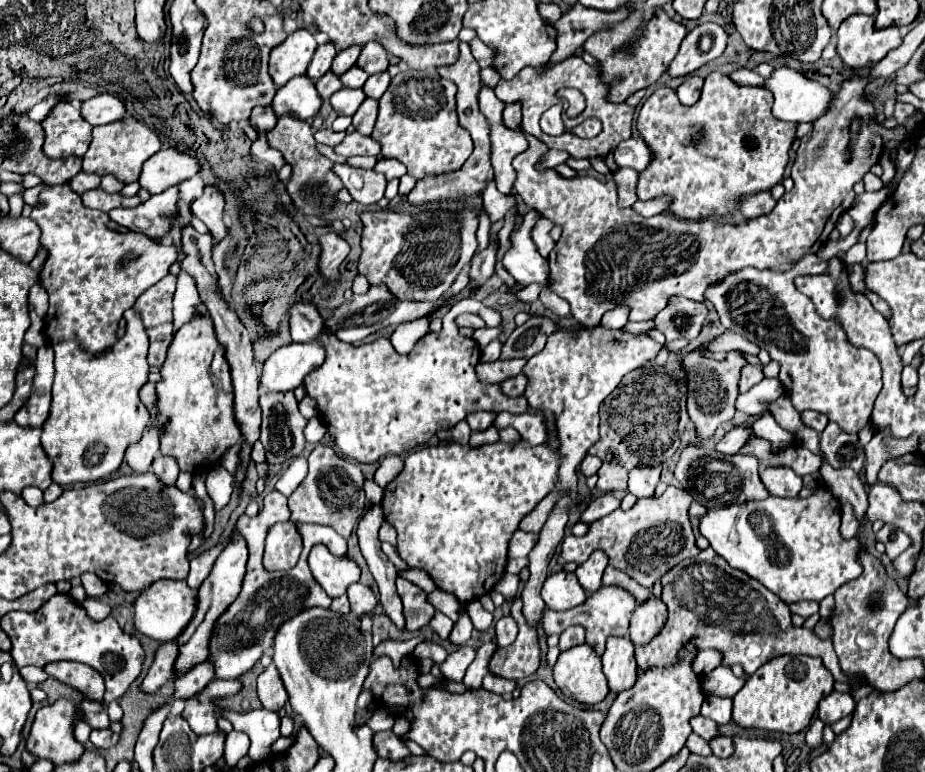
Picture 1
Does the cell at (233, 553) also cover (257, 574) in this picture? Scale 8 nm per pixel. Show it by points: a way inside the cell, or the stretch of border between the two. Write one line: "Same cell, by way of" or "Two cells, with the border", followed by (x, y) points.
Two cells, with the border (216, 562), (222, 550), (232, 541), (233, 537), (242, 537), (248, 549), (248, 561), (246, 575), (242, 580), (241, 586)

